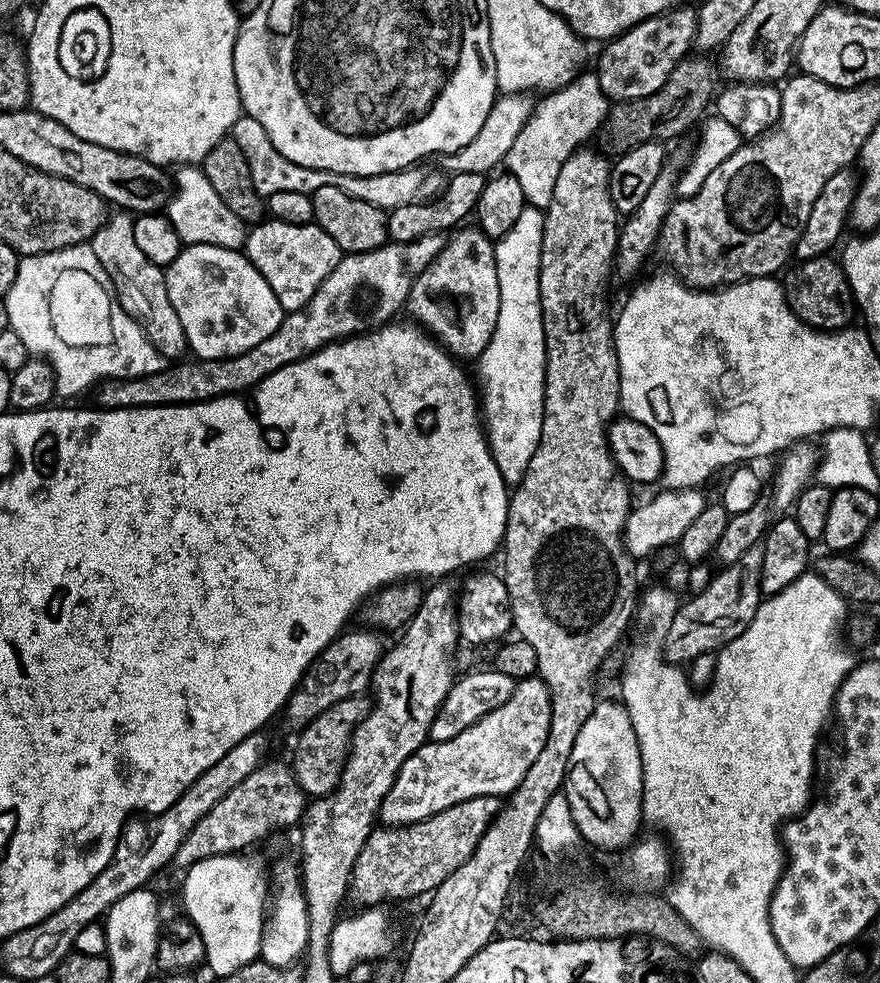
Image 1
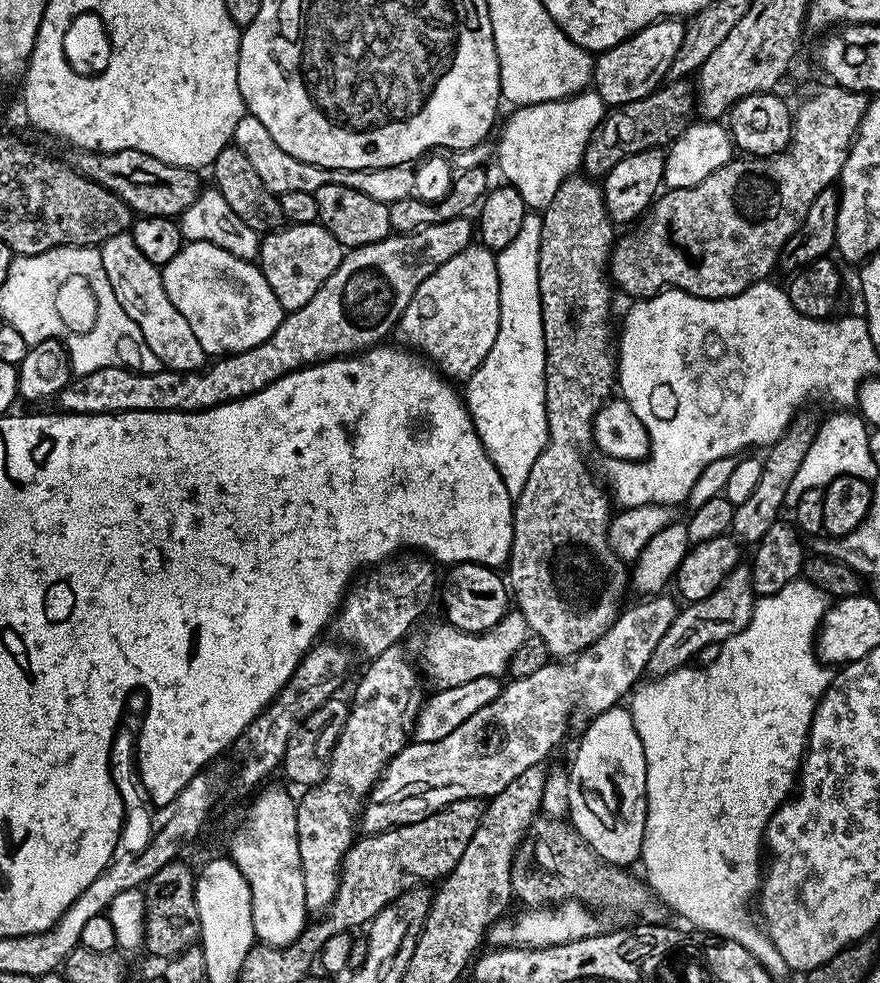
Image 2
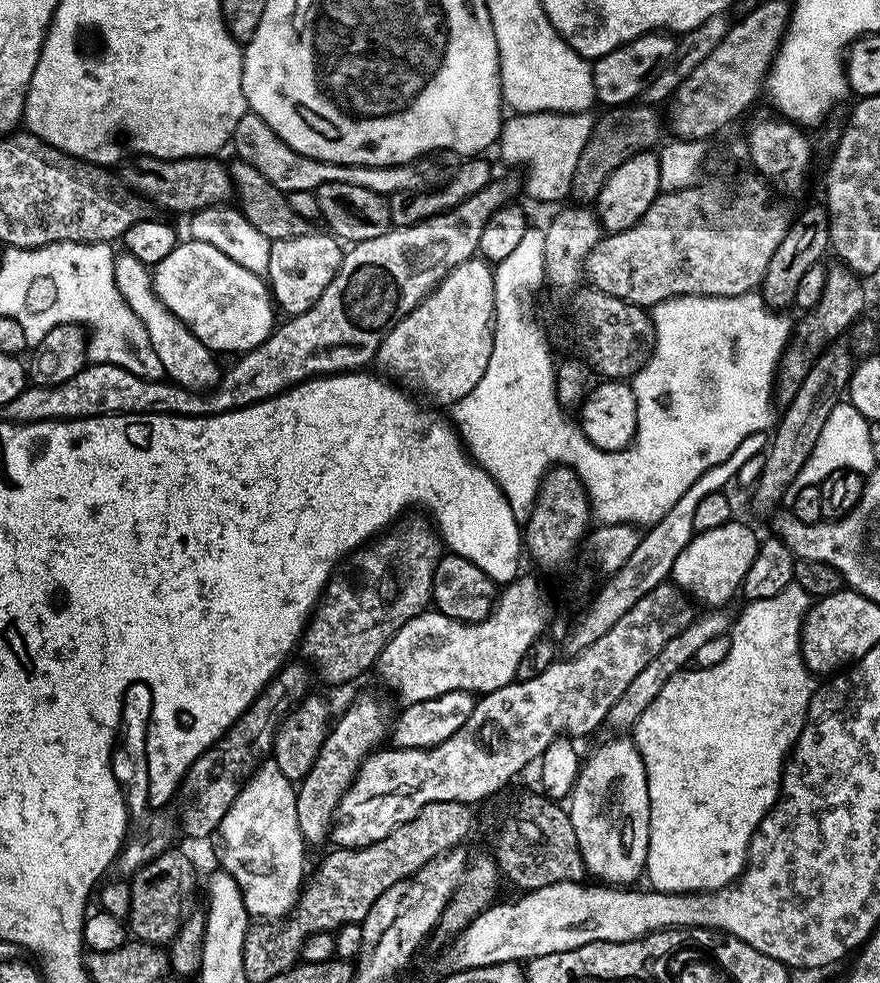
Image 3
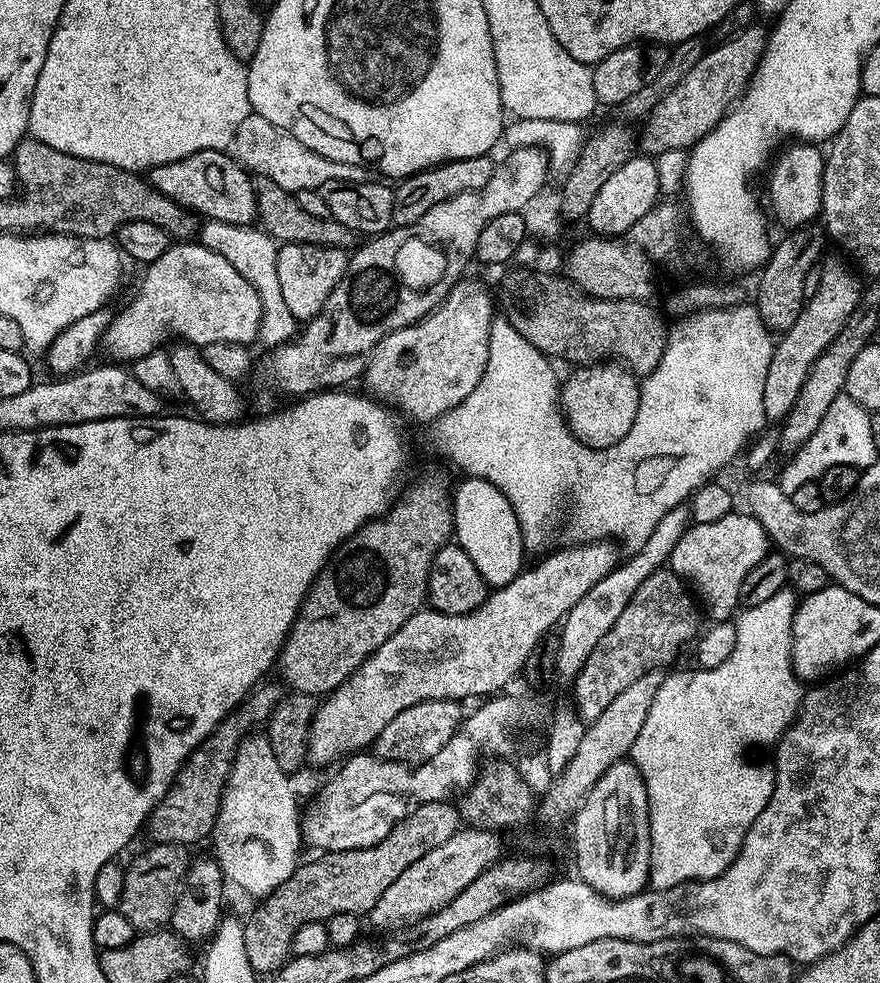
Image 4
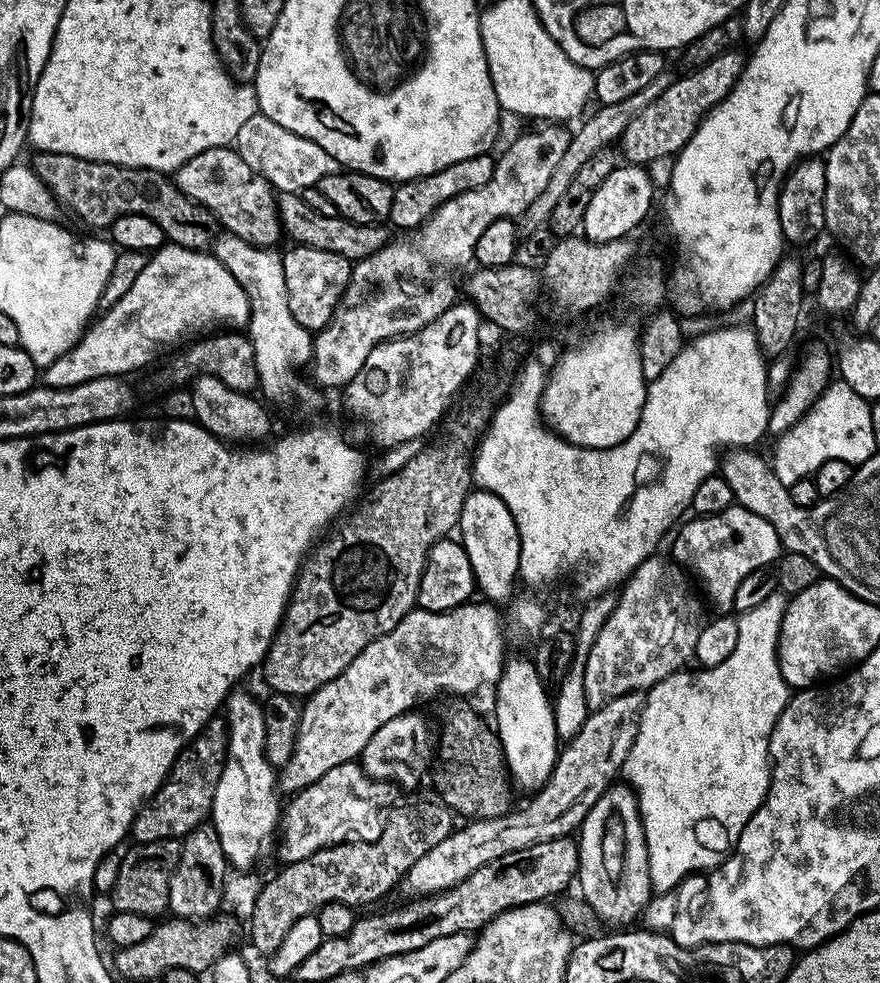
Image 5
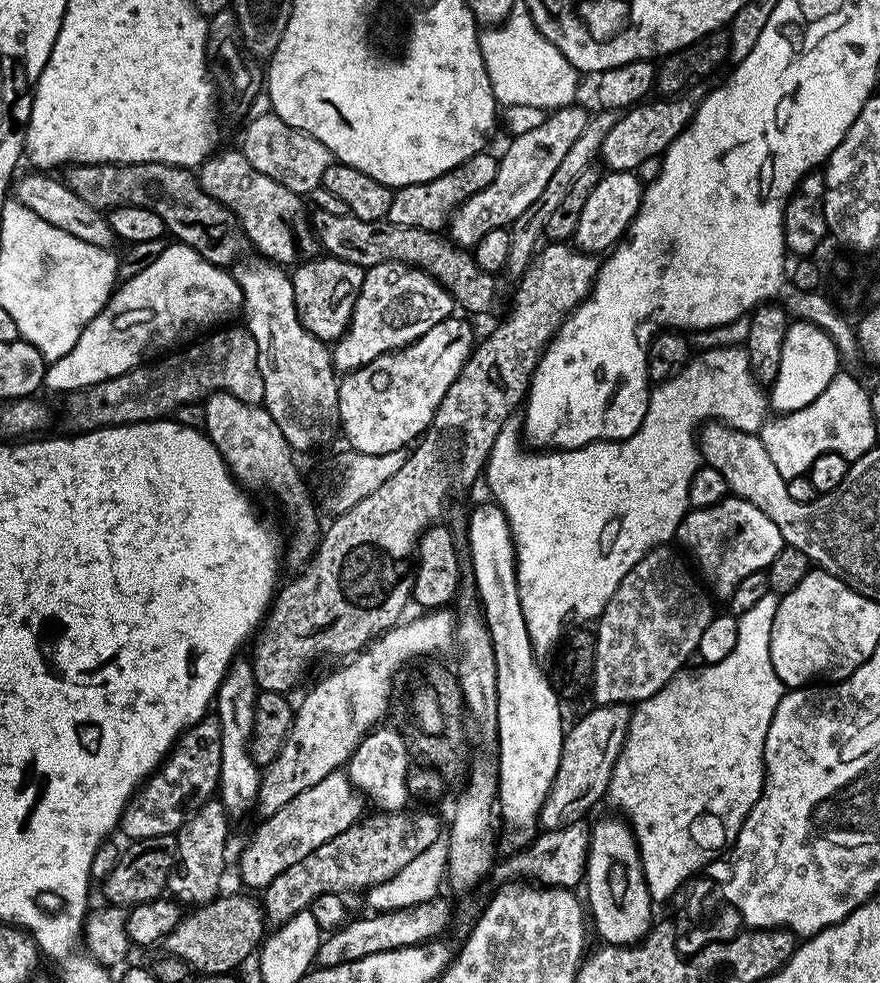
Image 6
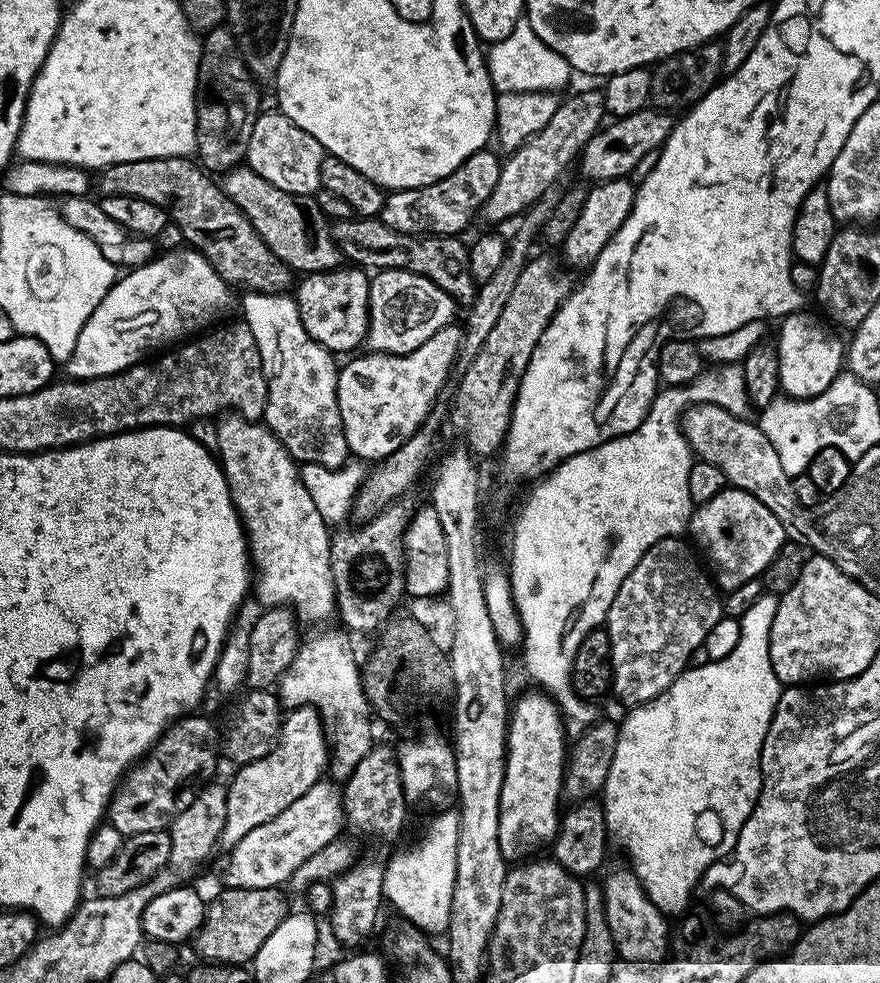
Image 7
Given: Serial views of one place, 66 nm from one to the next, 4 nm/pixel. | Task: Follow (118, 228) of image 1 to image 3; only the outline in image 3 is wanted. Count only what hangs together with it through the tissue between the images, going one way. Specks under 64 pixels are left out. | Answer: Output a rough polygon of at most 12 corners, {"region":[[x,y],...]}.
{"region":[[116,256],[114,282],[146,326],[164,376],[195,392],[222,375],[158,298],[149,265]]}

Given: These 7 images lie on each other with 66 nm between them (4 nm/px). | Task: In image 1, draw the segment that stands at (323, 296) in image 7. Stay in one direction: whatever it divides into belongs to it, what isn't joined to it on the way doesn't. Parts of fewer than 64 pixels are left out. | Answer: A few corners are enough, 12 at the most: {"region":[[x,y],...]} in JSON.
{"region":[[315,222],[255,225],[242,249],[285,313],[342,255]]}

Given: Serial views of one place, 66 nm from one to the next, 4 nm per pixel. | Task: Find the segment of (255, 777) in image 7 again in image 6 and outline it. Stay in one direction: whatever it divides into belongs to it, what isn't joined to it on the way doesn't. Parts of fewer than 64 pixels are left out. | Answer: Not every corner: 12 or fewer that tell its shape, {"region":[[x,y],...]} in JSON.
{"region":[[448,610],[397,623],[295,705],[254,804],[339,772],[403,664],[454,644]]}

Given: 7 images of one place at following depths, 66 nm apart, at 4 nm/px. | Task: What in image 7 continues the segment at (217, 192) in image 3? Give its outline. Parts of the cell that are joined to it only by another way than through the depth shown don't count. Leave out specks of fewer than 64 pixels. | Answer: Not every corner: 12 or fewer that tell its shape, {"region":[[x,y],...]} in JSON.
{"region":[[247,166],[222,187],[293,273],[341,267],[332,224]]}

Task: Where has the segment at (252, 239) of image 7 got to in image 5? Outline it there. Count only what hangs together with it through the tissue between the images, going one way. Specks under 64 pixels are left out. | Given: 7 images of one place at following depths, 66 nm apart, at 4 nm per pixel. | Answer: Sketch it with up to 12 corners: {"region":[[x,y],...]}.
{"region":[[74,154],[30,167],[88,228],[126,214],[204,250],[216,215],[171,175]]}

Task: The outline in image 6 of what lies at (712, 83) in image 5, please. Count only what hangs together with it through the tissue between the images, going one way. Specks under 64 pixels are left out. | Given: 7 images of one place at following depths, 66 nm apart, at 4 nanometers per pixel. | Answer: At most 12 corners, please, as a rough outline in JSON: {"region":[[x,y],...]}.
{"region":[[693,101],[629,108],[600,147],[603,167],[639,169],[692,123]]}

